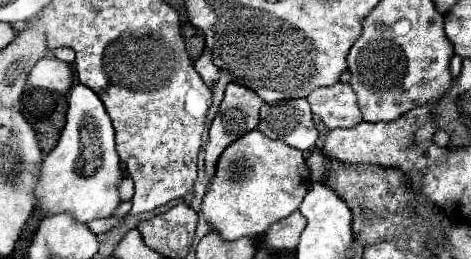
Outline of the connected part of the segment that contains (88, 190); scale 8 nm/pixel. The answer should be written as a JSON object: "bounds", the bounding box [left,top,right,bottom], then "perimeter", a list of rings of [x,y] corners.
{"bounds":[37,83,123,223],"perimeter":[[[77,83],[69,93],[67,123],[57,145],[45,155],[41,179],[37,185],[37,207],[45,215],[71,213],[77,221],[89,223],[117,213],[121,203],[119,183],[123,171],[115,151],[115,131],[101,99],[85,85]]]}

